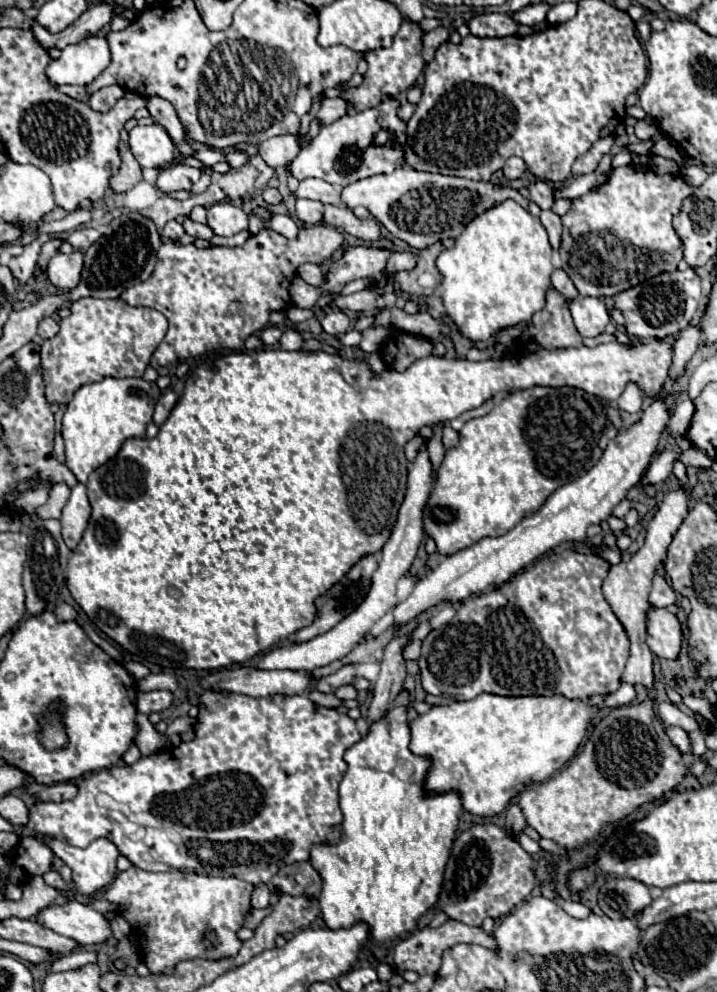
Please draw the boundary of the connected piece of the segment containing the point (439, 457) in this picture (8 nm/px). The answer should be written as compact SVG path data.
M442 424L434 426L432 430L434 430L434 436L428 440L428 456L430 456L430 464L432 464L432 482L434 482L438 466L442 464L446 450L442 446Z

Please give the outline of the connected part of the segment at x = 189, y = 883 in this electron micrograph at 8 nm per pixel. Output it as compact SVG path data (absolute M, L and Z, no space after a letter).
M130 866L118 872L100 898L114 902L132 930L144 938L144 958L150 972L172 972L174 964L188 958L234 956L242 942L236 938L244 914L250 912L254 886L238 878L198 876L194 872L144 872Z

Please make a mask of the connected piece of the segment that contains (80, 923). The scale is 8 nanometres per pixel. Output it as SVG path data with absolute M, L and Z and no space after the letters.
M78 900L44 908L38 914L38 922L56 934L78 940L82 946L106 944L106 940L112 938L110 922L100 912Z

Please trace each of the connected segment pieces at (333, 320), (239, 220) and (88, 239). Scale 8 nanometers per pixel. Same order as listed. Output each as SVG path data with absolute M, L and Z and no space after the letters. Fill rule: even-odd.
M336 310L336 312L326 314L320 324L322 324L322 328L324 328L326 334L330 334L330 336L342 336L348 330L348 326L350 326L350 318L342 310Z
M220 202L208 208L208 226L218 236L234 236L248 230L248 214L230 202Z
M86 228L86 230L76 230L68 236L68 244L72 244L76 250L86 250L90 248L90 244L94 244L100 238L98 230Z

